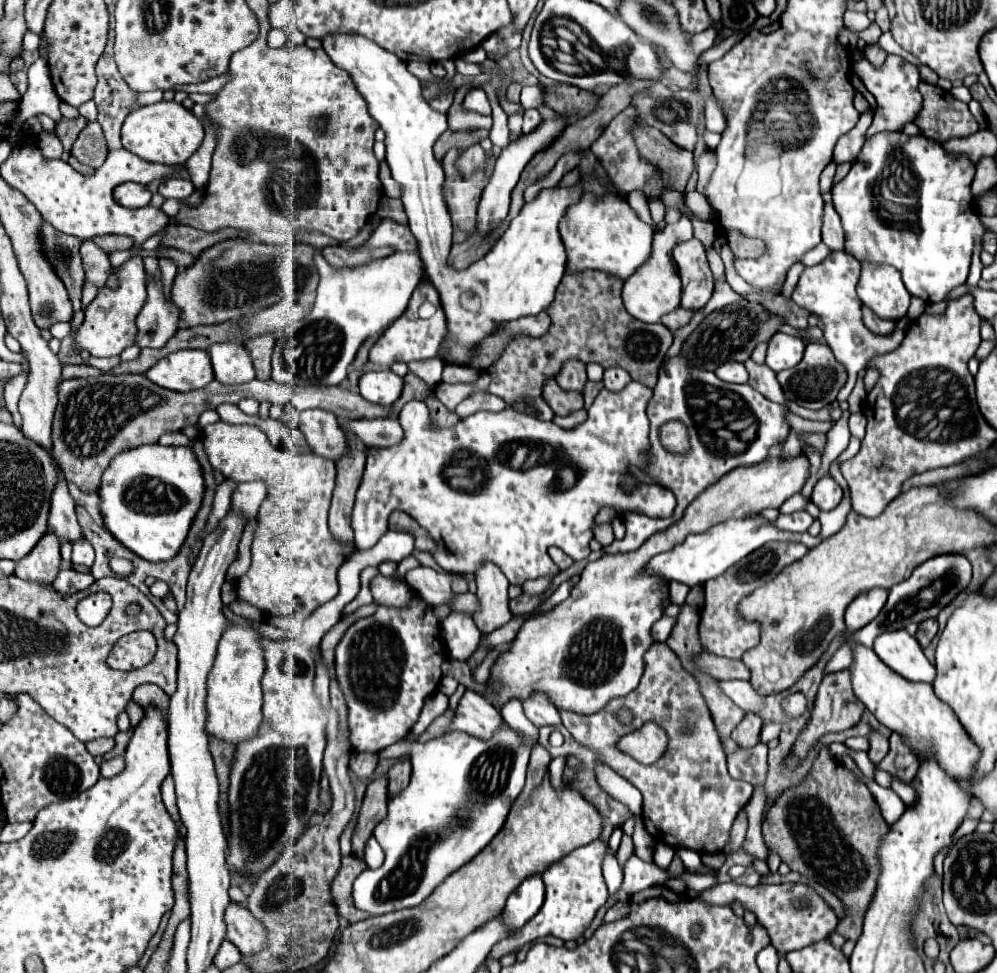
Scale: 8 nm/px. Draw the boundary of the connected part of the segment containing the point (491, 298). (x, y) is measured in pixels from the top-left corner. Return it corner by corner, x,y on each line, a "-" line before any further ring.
336,32
336,34
324,36
322,48
326,50
326,54
332,58
332,62
336,66
350,72
350,76
356,82
356,88
364,94
364,98
368,102
370,114
380,124
380,128
386,132
386,140
384,140
386,142
386,162
392,170
392,178
402,186
402,204
408,214
408,226
410,226
412,234
420,240
420,258
424,260
424,266
428,268
430,282
440,292
442,308
444,308
446,320
448,320
448,336
444,342
444,346
450,350
448,360
450,360
450,364
466,364
470,358
470,350
482,338
492,334
498,324
508,322
508,320
518,320
520,316
536,316
552,304
554,292
556,292
556,288
562,280
562,274
566,270
566,248
560,238
558,224
564,218
566,210
572,204
576,204
584,192
590,192
594,196
604,196
608,192
608,188
594,174
582,176
570,188
558,188
558,186
544,188
542,192
538,192
536,200
526,202
522,206
520,214
510,222
506,232
500,236
500,240
490,248
490,252
484,258
480,258
466,270
456,272
454,268
448,268
448,264
446,264
448,249
451,249
452,245
453,228
448,208
446,208
446,198
442,196
444,194
444,170
442,170
442,164
432,154
434,142
438,140
438,136
442,132
448,130
446,114
432,110
430,104
422,98
420,80
406,70
406,64
400,58
396,58
392,52
374,44
370,38

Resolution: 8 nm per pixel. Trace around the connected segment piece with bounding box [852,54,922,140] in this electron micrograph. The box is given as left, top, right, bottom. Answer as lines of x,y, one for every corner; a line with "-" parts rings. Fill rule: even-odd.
890,54
888,60
876,68
870,62
863,58
853,64
853,71
860,76
860,80
864,82
864,86
874,94
876,98
876,112
874,112
874,122
872,126
866,130
866,140
870,140
874,134
878,132
902,132
906,124
914,122
918,112
922,110
922,94
918,92
918,84
920,84
920,76
914,64
906,62
900,56

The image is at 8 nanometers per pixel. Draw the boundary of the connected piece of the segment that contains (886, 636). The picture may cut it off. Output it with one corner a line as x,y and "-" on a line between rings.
906,630
882,632
874,640
874,652
894,672
914,682
933,682
936,676
934,666
924,656
918,640

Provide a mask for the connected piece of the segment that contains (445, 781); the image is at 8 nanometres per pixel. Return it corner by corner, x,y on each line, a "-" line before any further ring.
504,722
486,742
464,732
450,732
424,744
404,739
382,750
379,756
386,759
389,759
389,755
409,753
412,778
402,792
390,798
388,816
374,828
374,838
382,846
386,860
378,870
364,870
356,878
352,890
356,908
370,912
372,916
380,916
418,906
434,892
440,882
444,882
446,876
470,862
500,832
512,800
516,800
524,788
530,752
536,744
538,740
526,744
524,734

